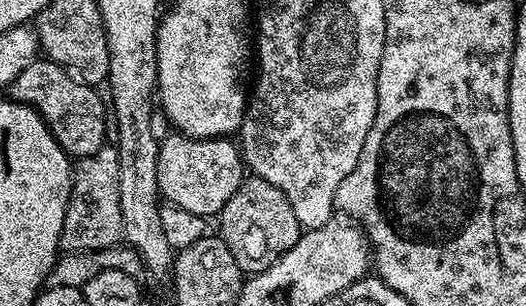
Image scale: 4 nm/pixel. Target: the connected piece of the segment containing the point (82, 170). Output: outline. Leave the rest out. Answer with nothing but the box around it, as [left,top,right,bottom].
[59,145,122,253]

